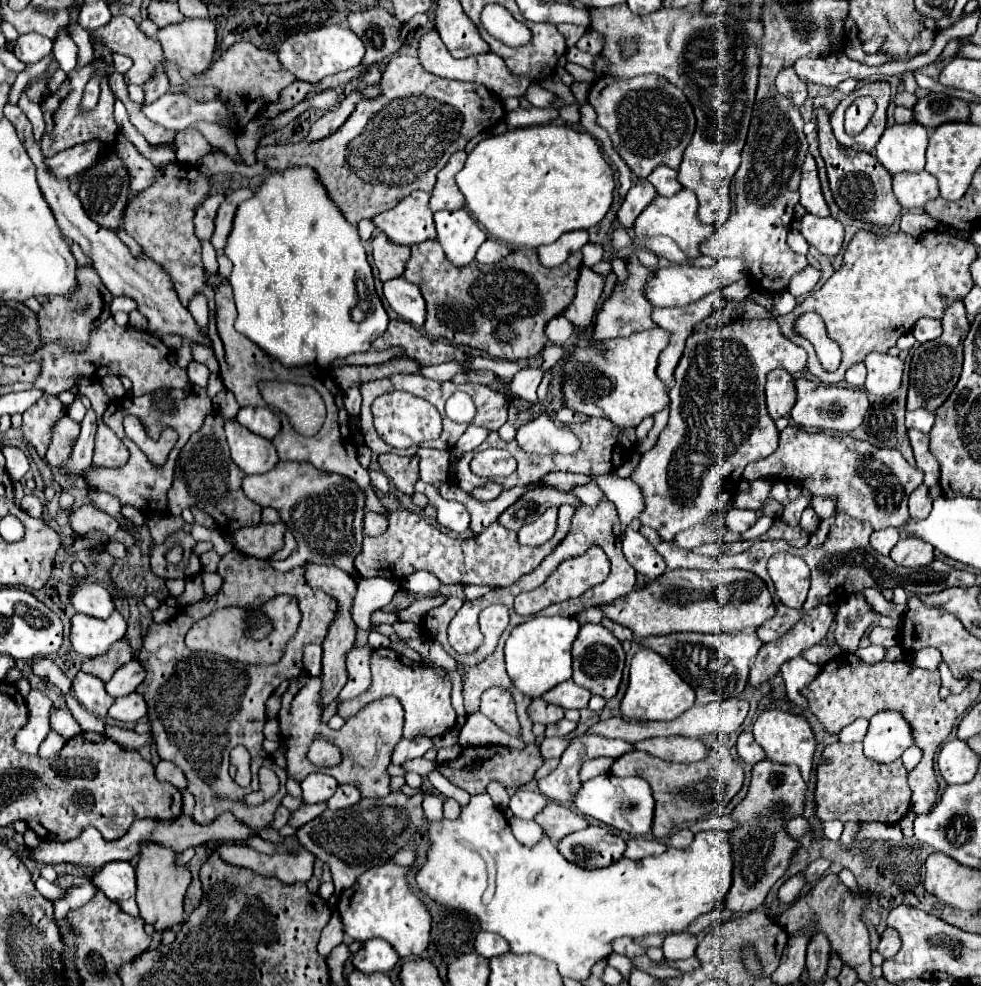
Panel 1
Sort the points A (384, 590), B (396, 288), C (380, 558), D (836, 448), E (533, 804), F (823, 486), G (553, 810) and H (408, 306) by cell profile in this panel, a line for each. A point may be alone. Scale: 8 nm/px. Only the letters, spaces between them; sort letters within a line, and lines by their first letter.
A
B H
C
D F
E
G

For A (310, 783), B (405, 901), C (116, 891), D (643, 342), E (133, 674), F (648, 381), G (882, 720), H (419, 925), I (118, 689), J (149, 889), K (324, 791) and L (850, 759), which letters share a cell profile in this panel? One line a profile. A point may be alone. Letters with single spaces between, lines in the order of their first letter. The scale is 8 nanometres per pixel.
A K
B H
C
D F
E I
G
J
L

